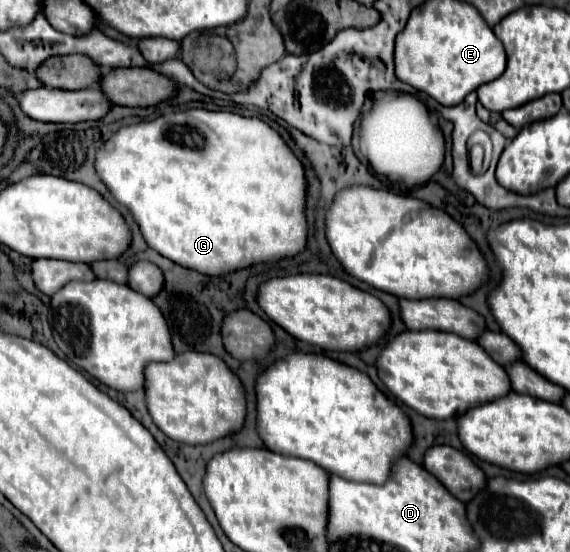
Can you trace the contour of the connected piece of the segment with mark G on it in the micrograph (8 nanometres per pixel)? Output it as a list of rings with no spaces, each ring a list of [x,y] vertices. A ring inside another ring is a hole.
[[[192,108],[164,114],[150,122],[122,126],[102,142],[94,160],[98,178],[130,210],[152,250],[180,266],[212,276],[224,274],[224,270],[294,256],[306,244],[306,180],[300,160],[268,124],[250,118],[236,126],[236,116],[232,112]],[[242,134],[248,134],[246,142]]]

